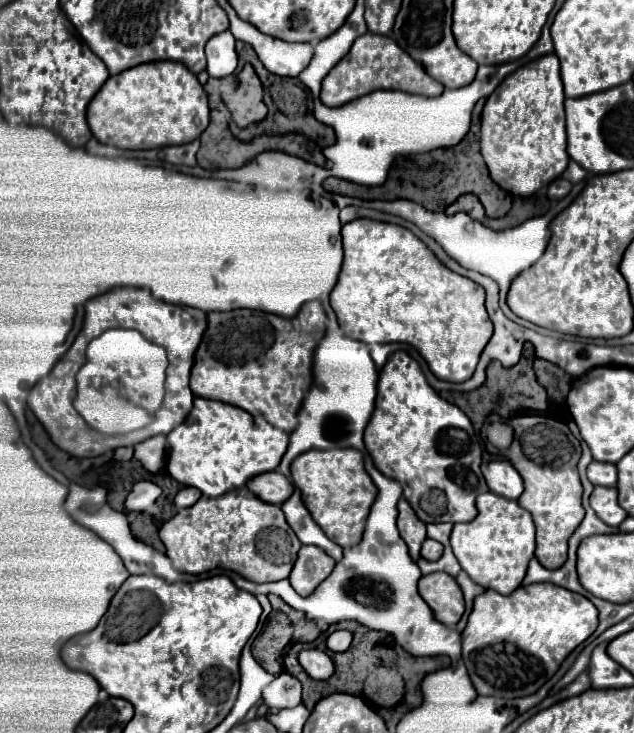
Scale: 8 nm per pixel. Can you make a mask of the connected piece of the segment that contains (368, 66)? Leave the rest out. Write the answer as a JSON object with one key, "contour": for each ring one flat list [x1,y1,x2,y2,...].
{"contour":[[367,32,353,42,349,54,323,80,321,102,329,108,337,108,375,90,401,90,421,96,439,96,443,92,443,86,437,80,433,80,423,70,423,66,411,60,411,56,405,50,401,50,393,38]]}

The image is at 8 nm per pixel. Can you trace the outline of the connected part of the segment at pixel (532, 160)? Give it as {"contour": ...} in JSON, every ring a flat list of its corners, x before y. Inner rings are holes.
{"contour":[[545,54,515,70,487,98,481,116,481,154,499,188,517,196,531,196,565,172,569,154,565,152,563,100,563,82,555,54]]}

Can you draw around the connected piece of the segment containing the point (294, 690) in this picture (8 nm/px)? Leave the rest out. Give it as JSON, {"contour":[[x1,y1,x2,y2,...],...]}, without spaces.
{"contour":[[287,672,275,676,275,680,263,690,265,704,259,708,265,714,265,708,295,708,301,704,301,684]]}

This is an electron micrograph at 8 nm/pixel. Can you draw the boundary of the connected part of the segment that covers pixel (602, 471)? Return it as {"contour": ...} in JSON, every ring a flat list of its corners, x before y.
{"contour":[[591,462,587,468,587,478,595,486,615,486,617,484,617,468,609,462]]}

